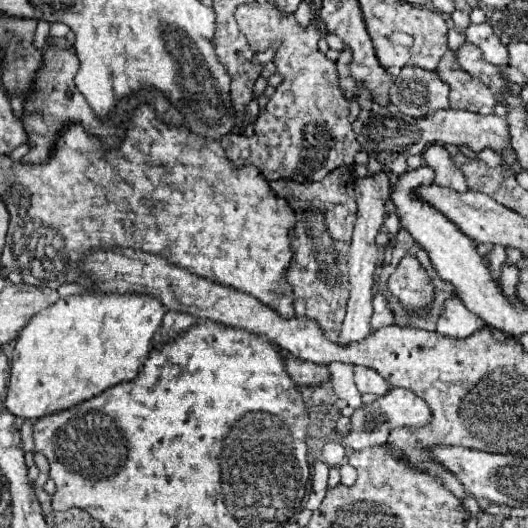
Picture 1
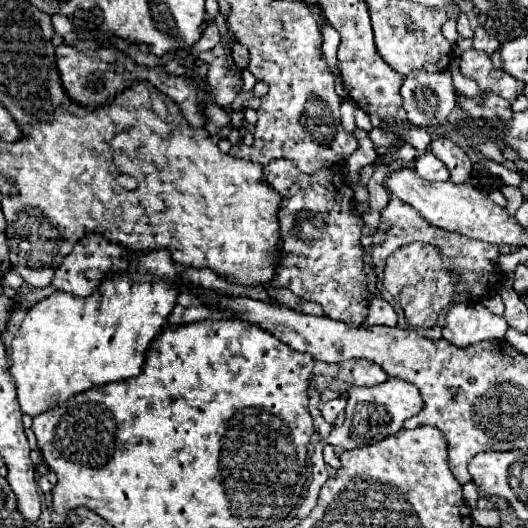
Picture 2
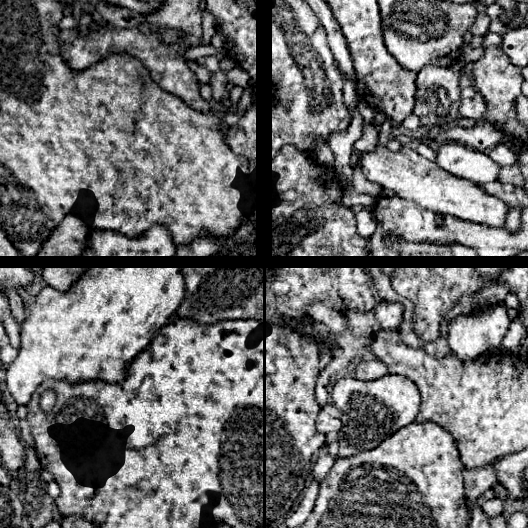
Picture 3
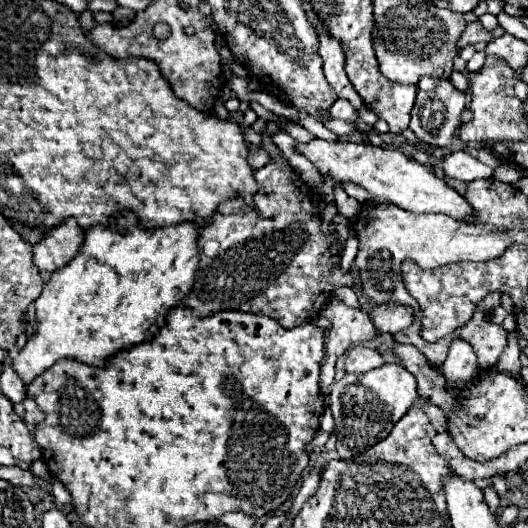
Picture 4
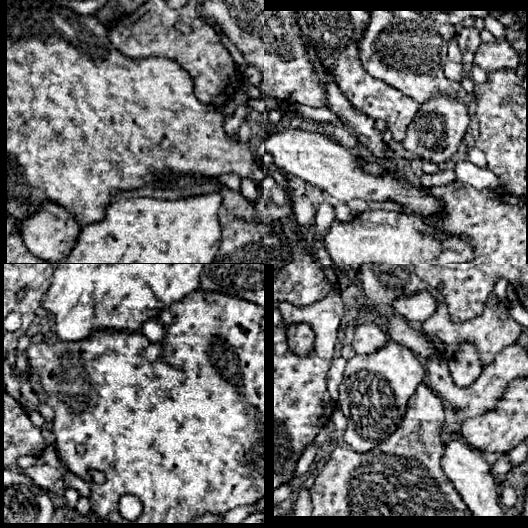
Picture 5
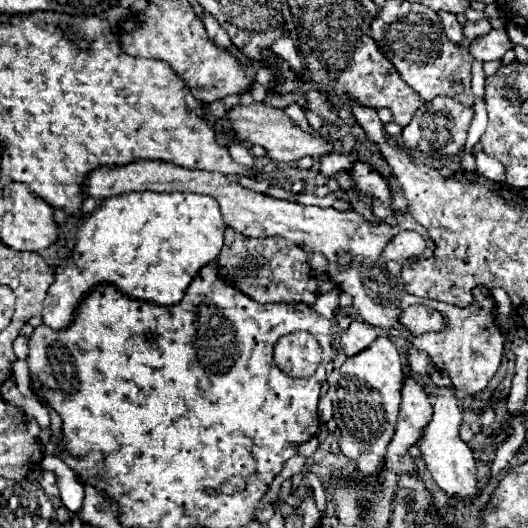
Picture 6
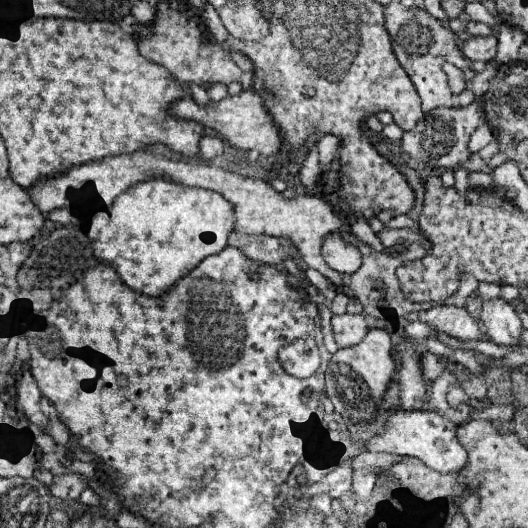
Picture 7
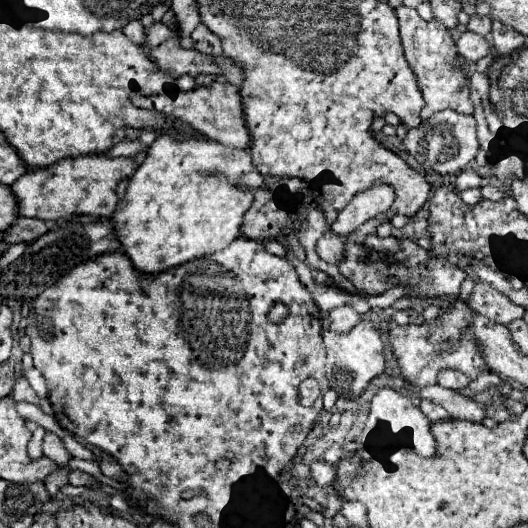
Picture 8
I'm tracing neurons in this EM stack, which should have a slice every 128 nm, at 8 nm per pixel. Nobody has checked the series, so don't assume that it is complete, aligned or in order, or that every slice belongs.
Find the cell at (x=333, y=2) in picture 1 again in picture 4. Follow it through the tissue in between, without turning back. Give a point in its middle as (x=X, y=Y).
(x=340, y=1)

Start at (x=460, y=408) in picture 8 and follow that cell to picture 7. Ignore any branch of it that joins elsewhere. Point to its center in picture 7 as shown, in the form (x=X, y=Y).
(x=494, y=412)

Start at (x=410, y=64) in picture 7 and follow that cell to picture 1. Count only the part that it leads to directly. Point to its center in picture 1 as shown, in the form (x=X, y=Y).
(x=384, y=17)

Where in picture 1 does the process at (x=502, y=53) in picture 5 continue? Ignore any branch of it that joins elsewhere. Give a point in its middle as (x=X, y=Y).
(x=527, y=57)

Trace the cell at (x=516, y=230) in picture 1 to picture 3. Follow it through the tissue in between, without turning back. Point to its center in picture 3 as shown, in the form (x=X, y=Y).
(x=406, y=173)

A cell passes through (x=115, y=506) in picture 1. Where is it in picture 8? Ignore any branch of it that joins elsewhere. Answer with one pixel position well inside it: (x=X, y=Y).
(x=170, y=371)

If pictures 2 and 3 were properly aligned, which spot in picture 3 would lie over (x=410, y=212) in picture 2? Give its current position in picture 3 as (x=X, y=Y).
(x=417, y=204)

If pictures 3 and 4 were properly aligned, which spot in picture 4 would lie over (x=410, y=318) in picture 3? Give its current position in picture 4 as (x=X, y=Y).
(x=409, y=315)

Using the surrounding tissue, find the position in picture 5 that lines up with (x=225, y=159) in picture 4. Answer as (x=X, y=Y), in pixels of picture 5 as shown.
(x=232, y=158)

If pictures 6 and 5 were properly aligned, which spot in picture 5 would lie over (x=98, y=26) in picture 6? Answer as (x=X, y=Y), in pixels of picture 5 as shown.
(x=105, y=25)

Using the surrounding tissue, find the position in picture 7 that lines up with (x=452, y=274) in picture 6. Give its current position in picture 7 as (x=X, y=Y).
(x=452, y=274)

